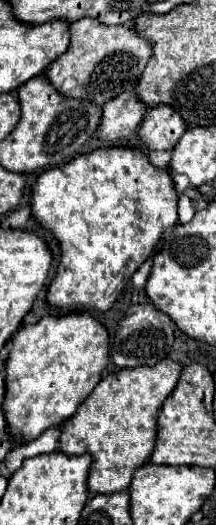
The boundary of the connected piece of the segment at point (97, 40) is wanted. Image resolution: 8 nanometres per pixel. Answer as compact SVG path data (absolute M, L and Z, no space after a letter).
M93 18L71 22L69 38L71 42L67 52L47 66L45 78L59 94L77 100L91 100L99 106L113 100L121 92L127 92L127 88L133 88L135 80L141 76L145 64L153 54L151 44L137 32L133 32L133 28L103 26Z

